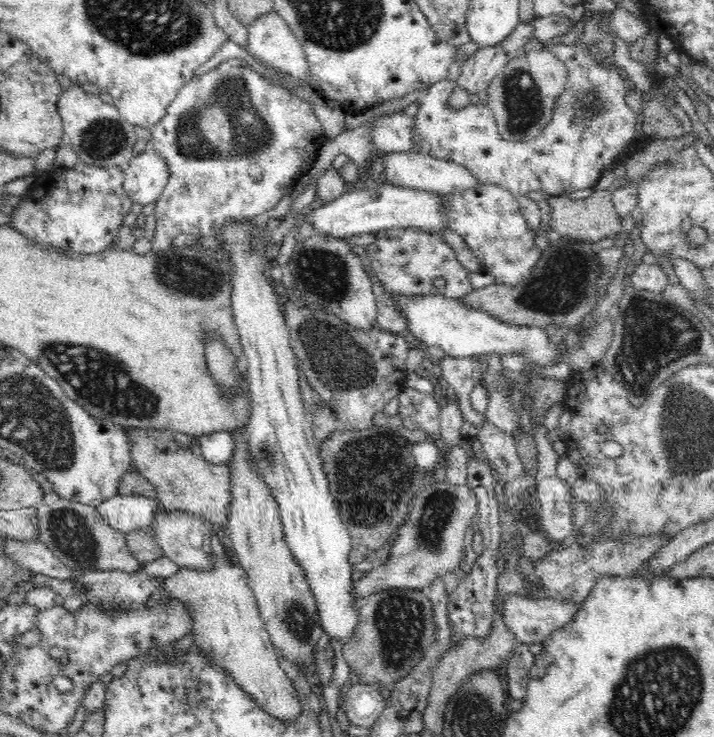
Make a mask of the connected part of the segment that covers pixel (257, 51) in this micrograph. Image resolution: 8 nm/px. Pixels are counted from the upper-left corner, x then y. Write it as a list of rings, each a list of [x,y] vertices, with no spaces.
[[[275,11],[260,16],[255,22],[248,27],[248,53],[258,59],[260,63],[270,69],[277,70],[280,74],[289,74],[299,81],[299,84],[308,84],[315,82],[314,75],[310,71],[306,54],[297,40],[296,35],[292,33],[286,21]]]

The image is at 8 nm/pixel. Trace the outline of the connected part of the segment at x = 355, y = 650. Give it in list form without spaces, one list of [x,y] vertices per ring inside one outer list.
[[[392,588],[366,598],[357,598],[354,609],[359,613],[360,622],[354,630],[354,636],[342,642],[343,656],[350,670],[358,673],[360,683],[374,685],[383,684],[390,691],[400,679],[407,677],[412,669],[419,664],[425,650],[435,641],[434,608],[422,590],[408,588]]]

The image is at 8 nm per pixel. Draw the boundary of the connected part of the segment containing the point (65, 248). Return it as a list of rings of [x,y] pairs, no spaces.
[[[78,163],[69,169],[56,168],[33,180],[33,187],[21,196],[20,203],[10,215],[9,225],[40,246],[61,250],[69,256],[100,254],[100,251],[106,250],[112,244],[112,240],[116,240],[118,230],[124,224],[124,218],[131,211],[137,212],[138,209],[137,204],[128,197],[124,189],[124,169],[125,167],[90,166],[84,163]]]

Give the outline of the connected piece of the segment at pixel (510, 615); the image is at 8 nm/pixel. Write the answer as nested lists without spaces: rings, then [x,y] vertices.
[[[511,595],[507,597],[506,601],[500,601],[500,596],[497,596],[497,598],[496,602],[501,602],[501,604],[496,609],[501,608],[504,623],[514,632],[517,642],[529,645],[542,643],[554,631],[561,630],[562,626],[566,626],[574,618],[574,614],[578,613],[581,608],[580,603],[544,597],[540,599],[526,599],[524,595]]]

